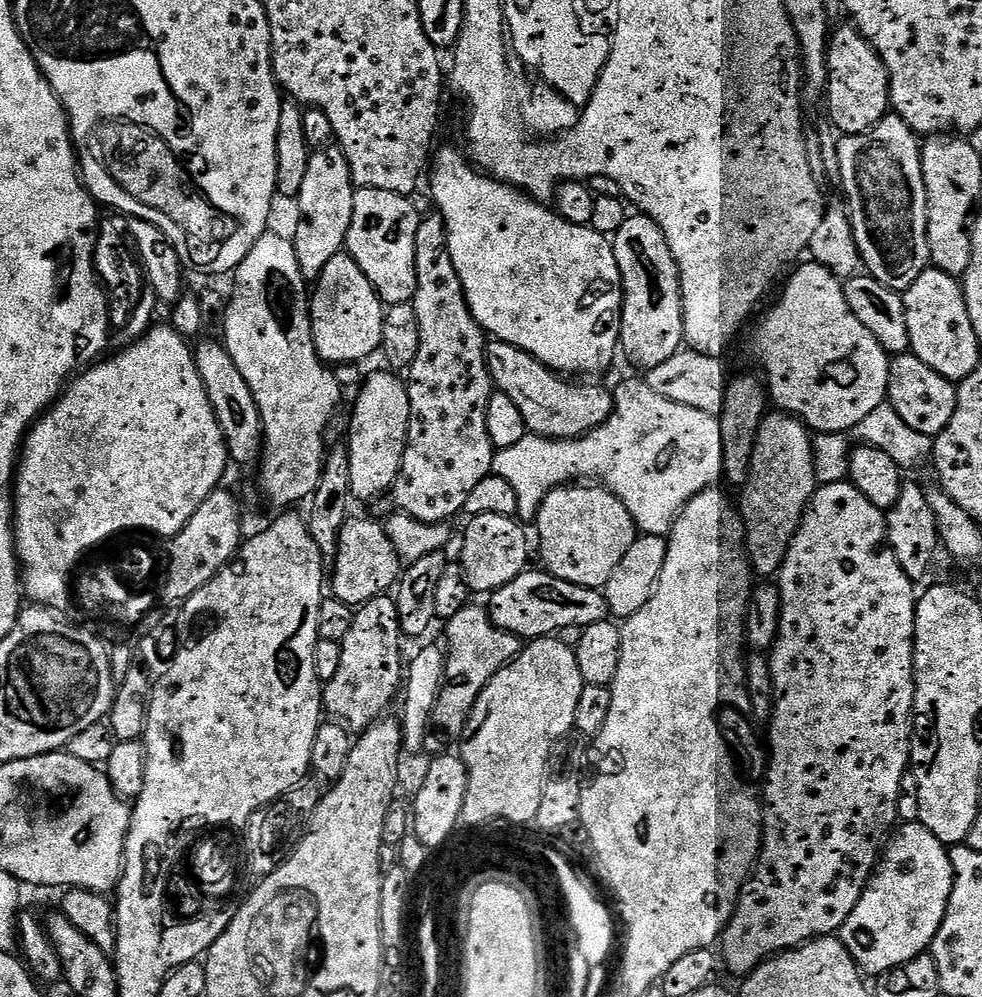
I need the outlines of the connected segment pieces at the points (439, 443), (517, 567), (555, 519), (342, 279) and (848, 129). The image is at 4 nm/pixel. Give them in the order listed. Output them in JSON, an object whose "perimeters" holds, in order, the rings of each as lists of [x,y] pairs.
{"perimeters":[[[[439,214],[425,215],[418,226],[418,238],[414,238],[414,266],[416,267],[416,277],[418,286],[412,299],[414,314],[418,314],[418,358],[414,358],[412,365],[406,369],[406,383],[408,391],[412,394],[412,426],[410,429],[410,443],[404,452],[404,461],[400,467],[398,478],[394,482],[390,493],[390,500],[396,503],[395,507],[401,512],[406,512],[413,516],[418,522],[427,524],[442,524],[451,521],[451,516],[460,516],[466,506],[466,498],[470,498],[470,490],[482,482],[482,478],[489,476],[492,470],[492,457],[494,449],[490,442],[490,434],[486,430],[486,406],[490,402],[494,385],[492,375],[488,369],[488,350],[486,347],[486,333],[481,328],[479,322],[472,317],[471,310],[468,309],[466,294],[462,290],[462,282],[458,278],[458,270],[454,270],[454,262],[450,258],[448,249],[448,235],[444,219]]],[[[482,514],[471,517],[467,523],[458,562],[464,567],[466,582],[473,593],[490,594],[506,586],[506,582],[514,582],[514,578],[529,567],[528,536],[524,533],[525,525],[519,519],[502,514]]],[[[580,482],[555,488],[542,502],[534,517],[536,536],[540,539],[543,567],[552,576],[578,586],[603,589],[610,582],[610,574],[634,546],[638,529],[630,510],[613,492],[603,486],[583,488]]],[[[341,254],[326,262],[326,270],[315,281],[310,299],[314,346],[325,364],[356,364],[380,352],[386,305],[352,256]]],[[[849,26],[849,28],[837,27],[830,37],[830,47],[828,49],[828,95],[826,97],[826,116],[836,127],[837,133],[857,136],[859,132],[870,131],[881,118],[889,115],[889,90],[888,70],[871,41],[855,26]]]]}

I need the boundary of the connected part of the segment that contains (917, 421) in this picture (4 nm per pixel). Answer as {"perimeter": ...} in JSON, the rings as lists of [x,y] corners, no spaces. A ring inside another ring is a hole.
{"perimeter":[[[900,354],[891,361],[888,369],[887,403],[898,410],[898,418],[902,418],[910,430],[918,430],[918,434],[935,438],[939,432],[946,430],[950,418],[954,418],[956,390],[957,385],[953,381],[942,378],[938,370],[930,370],[922,358]]]}

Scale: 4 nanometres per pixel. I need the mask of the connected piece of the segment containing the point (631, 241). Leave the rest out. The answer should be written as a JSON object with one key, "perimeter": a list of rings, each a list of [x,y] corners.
{"perimeter":[[[630,214],[611,237],[614,258],[624,283],[624,309],[620,312],[619,351],[636,368],[662,366],[684,344],[684,307],[678,262],[670,254],[666,234],[649,216]]]}

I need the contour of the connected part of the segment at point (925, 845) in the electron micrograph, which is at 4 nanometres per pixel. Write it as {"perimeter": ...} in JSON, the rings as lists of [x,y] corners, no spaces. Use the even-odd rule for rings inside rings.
{"perimeter":[[[901,823],[887,841],[858,906],[854,906],[850,918],[846,918],[840,927],[839,938],[846,950],[850,950],[861,973],[872,978],[881,976],[894,966],[902,966],[902,962],[910,962],[910,958],[925,955],[931,949],[932,939],[942,926],[951,893],[949,849],[934,838],[924,824]]]}

